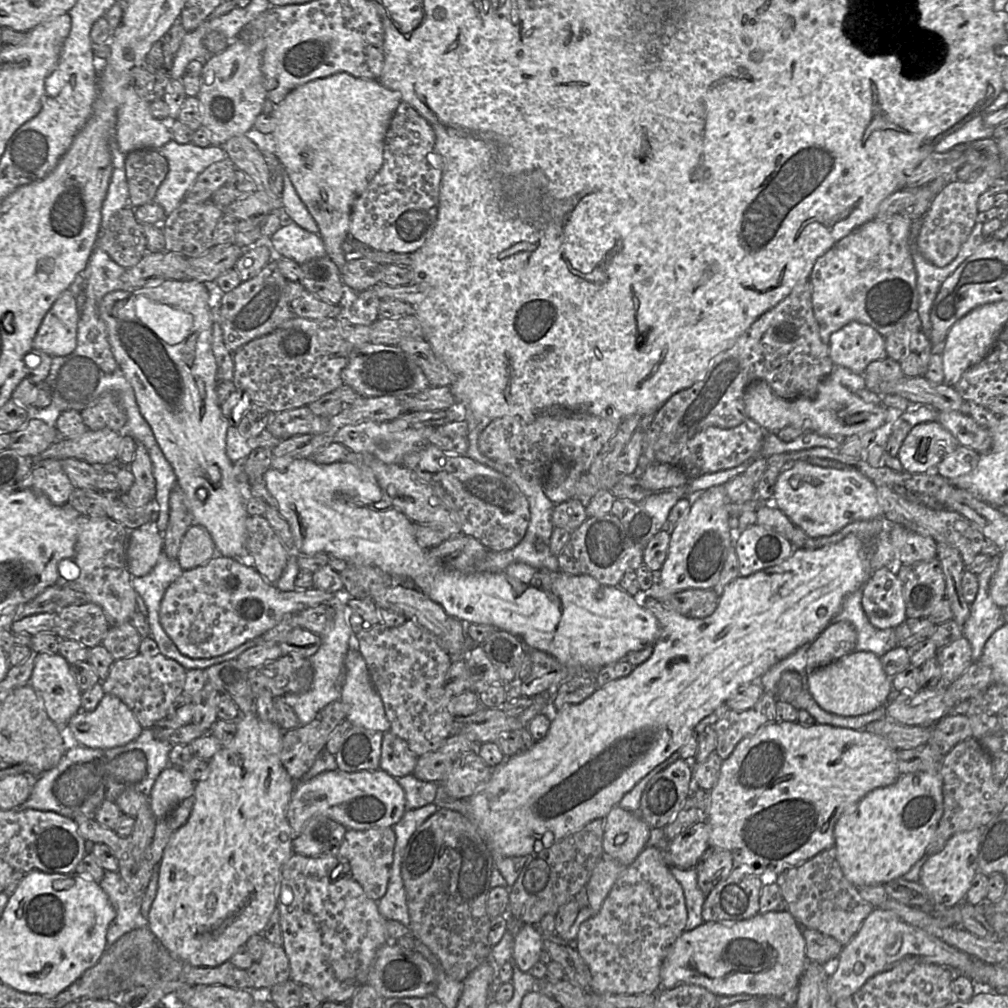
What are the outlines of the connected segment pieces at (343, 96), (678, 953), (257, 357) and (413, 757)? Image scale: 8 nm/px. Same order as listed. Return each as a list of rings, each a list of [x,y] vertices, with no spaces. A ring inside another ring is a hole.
[[[339,72],[296,87],[271,113],[274,118],[272,151],[315,219],[326,255],[337,265],[341,274],[347,263],[342,245],[349,237],[353,205],[383,165],[386,133],[401,101],[400,92],[384,87],[377,80],[356,78]]]
[[[786,910],[767,912],[742,921],[703,922],[690,931],[684,931],[665,957],[661,971],[661,986],[672,989],[679,985],[697,985],[717,996],[749,994],[755,997],[775,996],[788,998],[799,986],[808,963],[803,927]]]
[[[293,316],[272,332],[251,340],[233,353],[232,382],[237,390],[246,392],[252,402],[271,413],[300,408],[343,385],[341,371],[348,364],[353,348],[341,336],[337,317],[311,320]]]
[[[391,731],[384,732],[379,767],[394,778],[412,774],[418,756],[412,752],[408,743]]]

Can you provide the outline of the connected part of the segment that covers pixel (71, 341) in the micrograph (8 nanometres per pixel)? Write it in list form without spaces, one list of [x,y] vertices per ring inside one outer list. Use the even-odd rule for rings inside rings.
[[[70,289],[64,291],[43,318],[33,348],[51,357],[67,356],[77,345],[80,314]]]

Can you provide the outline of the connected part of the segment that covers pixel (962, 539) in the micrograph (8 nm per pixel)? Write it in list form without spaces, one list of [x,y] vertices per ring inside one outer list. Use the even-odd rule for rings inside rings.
[[[876,485],[877,502],[882,509],[882,517],[899,523],[920,535],[929,536],[937,543],[945,543],[956,549],[964,566],[972,563],[985,543],[985,537],[978,526],[961,514],[947,509],[931,509],[923,504],[904,499],[885,485]]]

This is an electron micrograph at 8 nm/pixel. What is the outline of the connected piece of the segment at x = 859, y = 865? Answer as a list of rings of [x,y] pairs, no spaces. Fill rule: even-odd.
[[[926,771],[900,775],[894,783],[876,788],[848,806],[837,820],[833,831],[836,858],[846,879],[859,887],[885,884],[902,877],[925,854],[934,838],[942,811],[942,777],[939,772]]]

